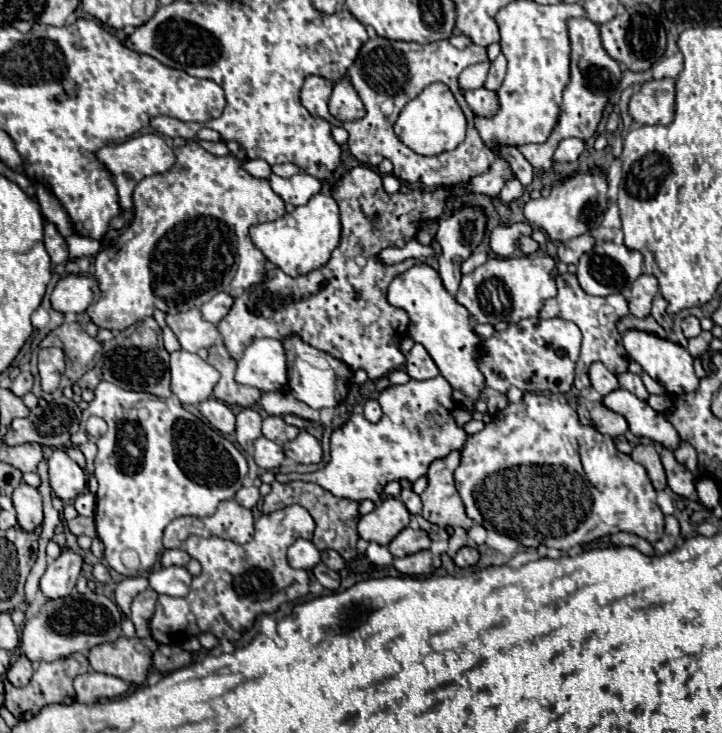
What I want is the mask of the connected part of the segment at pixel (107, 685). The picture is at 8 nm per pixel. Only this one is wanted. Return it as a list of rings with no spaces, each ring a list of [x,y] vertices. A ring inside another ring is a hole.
[[[90,671],[74,679],[74,689],[78,703],[96,703],[100,699],[112,699],[124,695],[128,691],[128,683],[112,675]]]

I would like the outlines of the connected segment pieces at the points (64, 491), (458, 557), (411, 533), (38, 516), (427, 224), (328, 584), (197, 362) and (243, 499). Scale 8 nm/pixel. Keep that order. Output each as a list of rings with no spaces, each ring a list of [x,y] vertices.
[[[54,449],[48,457],[48,475],[52,493],[62,501],[76,499],[86,489],[84,471],[64,453],[64,449]]]
[[[462,547],[456,555],[454,555],[454,563],[458,567],[472,567],[478,563],[478,551],[474,547]]]
[[[412,527],[402,529],[394,537],[394,541],[388,545],[388,549],[394,557],[406,557],[406,555],[412,555],[412,553],[424,551],[428,547],[430,547],[428,533],[424,529],[412,529]]]
[[[22,483],[14,493],[14,507],[18,513],[18,525],[24,531],[34,531],[36,527],[42,525],[44,513],[42,513],[42,495],[38,489]]]
[[[420,219],[418,221],[418,231],[416,231],[416,241],[422,245],[430,245],[430,241],[434,239],[438,229],[438,223],[434,219]]]
[[[318,563],[318,565],[312,569],[312,573],[314,573],[314,577],[316,577],[326,589],[336,591],[336,589],[340,587],[340,575],[338,575],[336,571],[328,569],[324,563]]]
[[[182,349],[170,355],[170,371],[172,393],[188,405],[198,405],[200,401],[212,397],[212,389],[220,379],[212,365],[202,361],[198,355]]]
[[[242,487],[238,493],[236,493],[236,501],[240,503],[240,505],[244,505],[246,509],[252,509],[256,503],[258,503],[258,499],[260,499],[260,491],[258,491],[258,487]]]

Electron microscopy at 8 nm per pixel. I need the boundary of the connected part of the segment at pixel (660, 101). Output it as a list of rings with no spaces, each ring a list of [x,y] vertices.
[[[652,79],[642,83],[640,91],[632,95],[628,111],[632,119],[640,125],[672,123],[676,111],[676,81]]]

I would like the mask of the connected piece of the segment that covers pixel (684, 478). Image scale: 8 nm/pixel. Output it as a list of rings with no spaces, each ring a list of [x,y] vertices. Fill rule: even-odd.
[[[662,449],[660,451],[660,459],[668,477],[668,487],[682,497],[692,497],[694,495],[694,473],[684,469],[684,465],[680,465],[674,457],[670,449]]]

